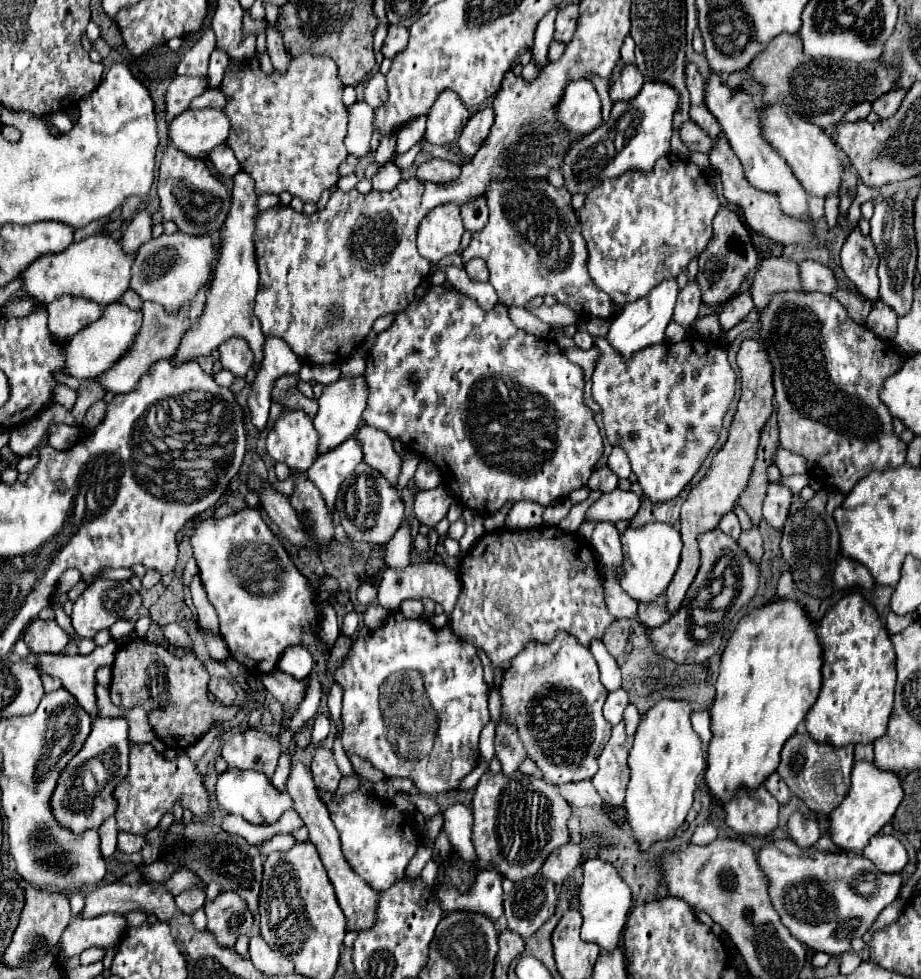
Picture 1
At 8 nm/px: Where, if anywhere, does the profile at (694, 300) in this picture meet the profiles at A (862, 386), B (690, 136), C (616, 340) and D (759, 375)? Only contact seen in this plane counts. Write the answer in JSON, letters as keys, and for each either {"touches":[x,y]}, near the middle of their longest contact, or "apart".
{"A":"apart","B":"apart","C":{"touches":[674,306]},"D":"apart"}

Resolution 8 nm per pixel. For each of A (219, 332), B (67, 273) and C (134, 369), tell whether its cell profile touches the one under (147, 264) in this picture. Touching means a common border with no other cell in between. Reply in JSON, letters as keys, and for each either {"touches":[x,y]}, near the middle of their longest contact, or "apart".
{"A":{"touches":[211,278]},"B":{"touches":[131,270]},"C":{"touches":[176,311]}}

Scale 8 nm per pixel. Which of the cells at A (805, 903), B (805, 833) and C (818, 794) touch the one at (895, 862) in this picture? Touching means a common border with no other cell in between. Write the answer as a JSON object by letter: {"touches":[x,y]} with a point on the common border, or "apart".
{"A":{"touches":[876,867]},"B":"apart","C":"apart"}

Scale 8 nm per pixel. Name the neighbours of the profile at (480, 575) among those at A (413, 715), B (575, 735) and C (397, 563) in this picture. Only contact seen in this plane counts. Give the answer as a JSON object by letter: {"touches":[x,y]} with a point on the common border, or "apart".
{"A":{"touches":[461,638]},"B":{"touches":[546,642]},"C":"apart"}

